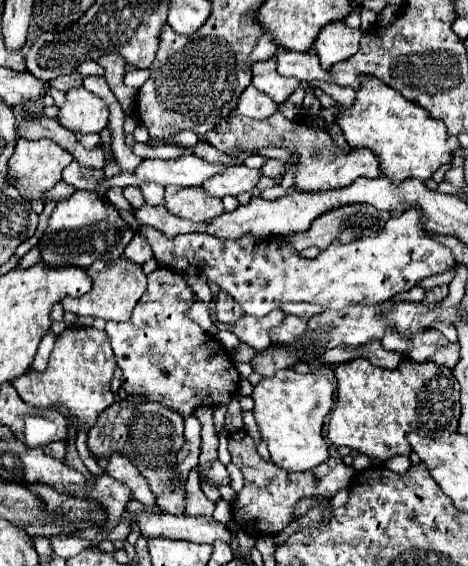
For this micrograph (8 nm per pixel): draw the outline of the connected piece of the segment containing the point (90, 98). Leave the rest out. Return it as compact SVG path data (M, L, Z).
M72 88L66 92L66 102L60 106L56 120L72 132L100 132L108 124L108 106L86 88Z

